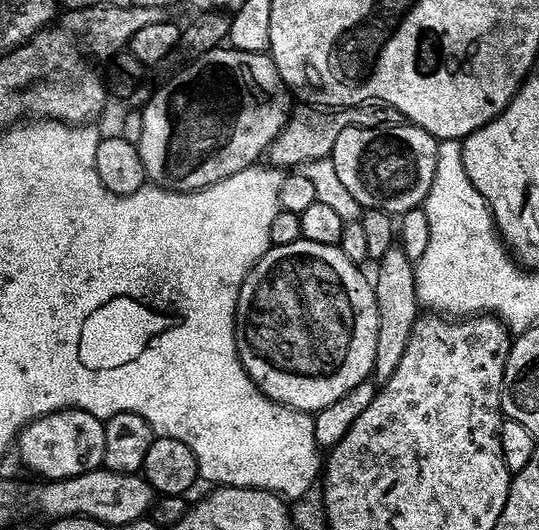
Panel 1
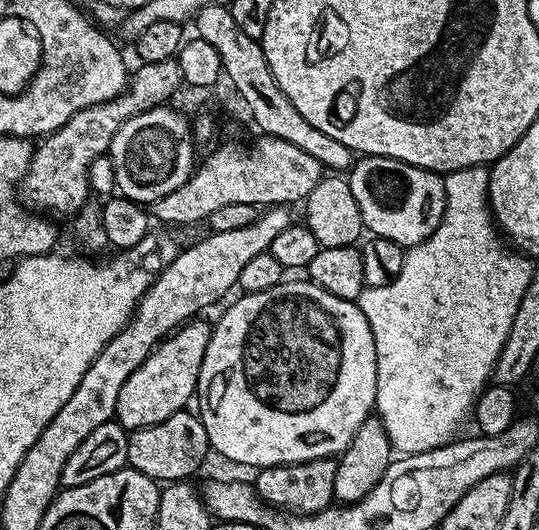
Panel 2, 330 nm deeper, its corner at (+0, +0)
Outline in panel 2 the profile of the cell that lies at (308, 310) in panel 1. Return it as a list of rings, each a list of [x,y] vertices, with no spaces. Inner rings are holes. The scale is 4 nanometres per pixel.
[[[307,278],[301,280],[285,279],[284,283],[274,286],[270,290],[262,290],[261,292],[245,292],[237,295],[237,300],[225,310],[220,316],[220,321],[215,321],[212,329],[212,337],[206,346],[206,358],[202,358],[202,370],[200,371],[200,381],[196,383],[198,393],[198,404],[200,400],[200,408],[198,407],[198,415],[202,426],[206,426],[206,434],[208,435],[208,443],[211,451],[216,452],[220,456],[225,456],[228,460],[233,460],[236,464],[245,464],[251,470],[259,470],[261,468],[269,468],[270,466],[278,466],[279,464],[305,464],[311,460],[327,460],[335,457],[337,454],[345,452],[350,446],[350,442],[354,438],[354,434],[358,434],[358,426],[362,426],[362,422],[366,422],[368,416],[373,415],[376,406],[376,351],[374,350],[374,338],[370,330],[370,322],[366,322],[366,314],[362,314],[359,303],[346,298],[338,298],[334,294],[330,294],[330,290],[322,290],[322,286],[313,284]]]

